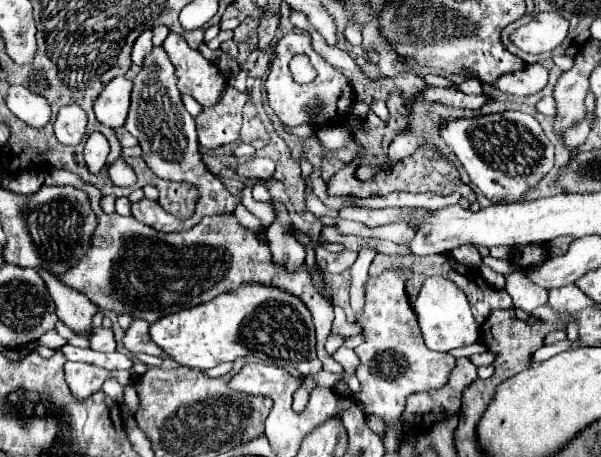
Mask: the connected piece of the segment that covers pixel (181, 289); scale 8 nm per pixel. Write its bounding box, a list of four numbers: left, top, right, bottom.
[45,169,343,373]

